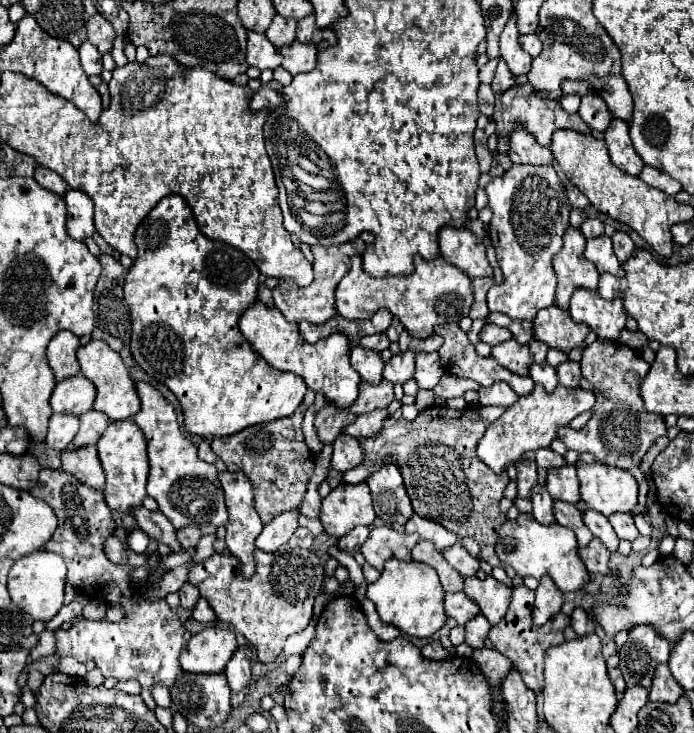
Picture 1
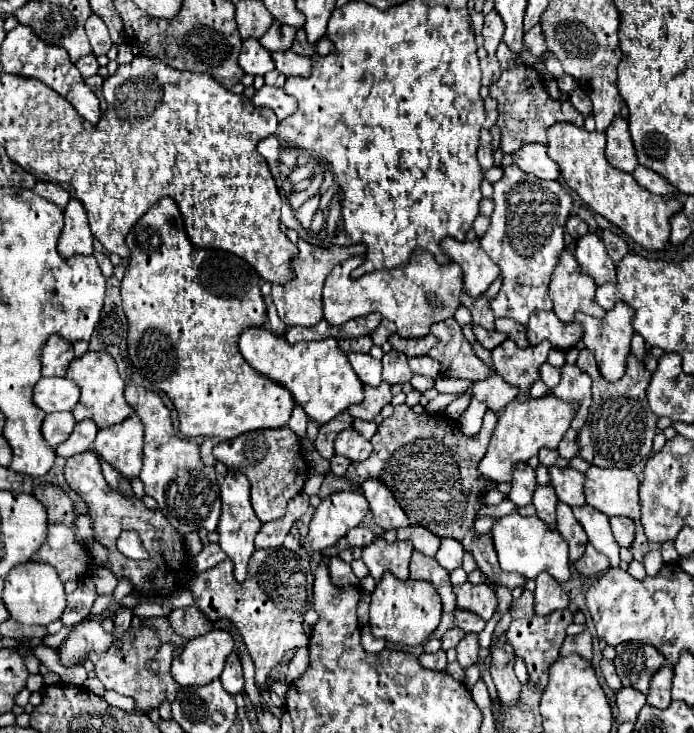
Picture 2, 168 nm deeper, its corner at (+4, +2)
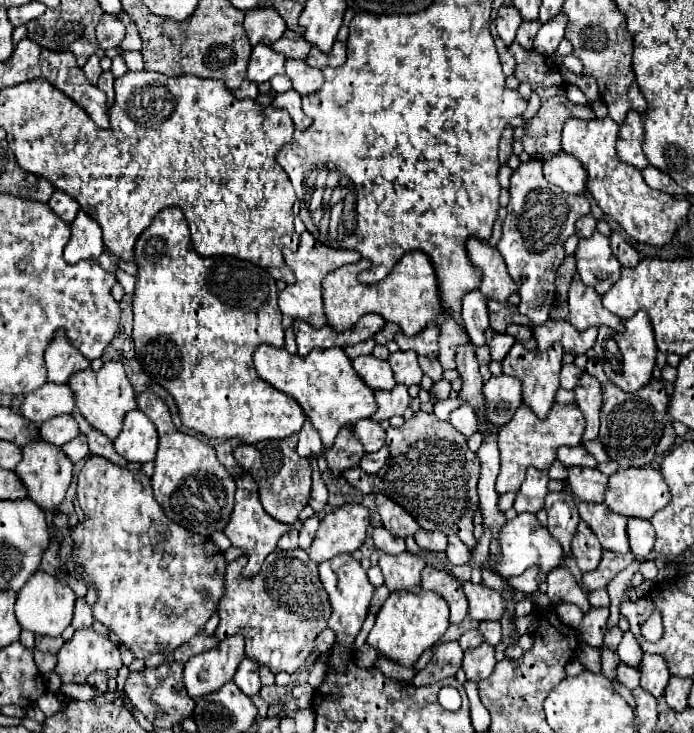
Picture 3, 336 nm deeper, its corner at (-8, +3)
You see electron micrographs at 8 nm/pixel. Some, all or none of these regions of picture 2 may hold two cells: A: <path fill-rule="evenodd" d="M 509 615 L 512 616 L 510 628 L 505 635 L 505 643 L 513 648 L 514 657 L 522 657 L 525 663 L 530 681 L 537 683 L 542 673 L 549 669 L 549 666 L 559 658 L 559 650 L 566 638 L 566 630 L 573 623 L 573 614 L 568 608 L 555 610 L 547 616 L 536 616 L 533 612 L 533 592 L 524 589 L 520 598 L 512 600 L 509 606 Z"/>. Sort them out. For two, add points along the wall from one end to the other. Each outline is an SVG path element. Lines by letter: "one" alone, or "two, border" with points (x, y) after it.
A: one

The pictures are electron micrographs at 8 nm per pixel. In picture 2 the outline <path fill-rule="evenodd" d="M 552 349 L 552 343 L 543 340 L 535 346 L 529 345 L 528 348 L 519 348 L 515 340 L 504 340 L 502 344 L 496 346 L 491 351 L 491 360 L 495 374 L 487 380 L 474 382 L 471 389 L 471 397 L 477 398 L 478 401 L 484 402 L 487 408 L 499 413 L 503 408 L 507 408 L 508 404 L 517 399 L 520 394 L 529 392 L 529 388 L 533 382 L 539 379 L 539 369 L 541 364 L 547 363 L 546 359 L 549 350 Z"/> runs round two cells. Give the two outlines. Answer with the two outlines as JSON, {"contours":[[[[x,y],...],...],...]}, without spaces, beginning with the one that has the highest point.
{"contours":[[[[508,337],[491,351],[495,374],[526,394],[531,384],[539,379],[540,366],[547,363],[550,349],[552,343],[548,340],[535,346],[529,345],[528,348],[519,348],[516,341]]],[[[493,374],[487,380],[474,382],[471,389],[471,397],[477,398],[478,401],[484,402],[487,408],[499,413],[503,408],[507,408],[508,404],[517,399],[522,391],[512,384],[502,379],[502,376]]]]}

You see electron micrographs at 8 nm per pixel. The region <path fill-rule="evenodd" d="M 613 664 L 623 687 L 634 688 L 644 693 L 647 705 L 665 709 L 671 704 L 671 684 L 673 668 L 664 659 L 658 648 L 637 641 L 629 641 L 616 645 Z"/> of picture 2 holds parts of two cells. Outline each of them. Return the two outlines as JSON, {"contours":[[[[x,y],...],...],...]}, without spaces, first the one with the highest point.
{"contours":[[[[629,641],[616,645],[613,664],[623,687],[648,695],[652,678],[667,660],[652,645]]],[[[665,663],[652,675],[649,692],[646,695],[647,705],[655,708],[665,709],[671,704],[671,684],[673,679],[673,668]]]]}

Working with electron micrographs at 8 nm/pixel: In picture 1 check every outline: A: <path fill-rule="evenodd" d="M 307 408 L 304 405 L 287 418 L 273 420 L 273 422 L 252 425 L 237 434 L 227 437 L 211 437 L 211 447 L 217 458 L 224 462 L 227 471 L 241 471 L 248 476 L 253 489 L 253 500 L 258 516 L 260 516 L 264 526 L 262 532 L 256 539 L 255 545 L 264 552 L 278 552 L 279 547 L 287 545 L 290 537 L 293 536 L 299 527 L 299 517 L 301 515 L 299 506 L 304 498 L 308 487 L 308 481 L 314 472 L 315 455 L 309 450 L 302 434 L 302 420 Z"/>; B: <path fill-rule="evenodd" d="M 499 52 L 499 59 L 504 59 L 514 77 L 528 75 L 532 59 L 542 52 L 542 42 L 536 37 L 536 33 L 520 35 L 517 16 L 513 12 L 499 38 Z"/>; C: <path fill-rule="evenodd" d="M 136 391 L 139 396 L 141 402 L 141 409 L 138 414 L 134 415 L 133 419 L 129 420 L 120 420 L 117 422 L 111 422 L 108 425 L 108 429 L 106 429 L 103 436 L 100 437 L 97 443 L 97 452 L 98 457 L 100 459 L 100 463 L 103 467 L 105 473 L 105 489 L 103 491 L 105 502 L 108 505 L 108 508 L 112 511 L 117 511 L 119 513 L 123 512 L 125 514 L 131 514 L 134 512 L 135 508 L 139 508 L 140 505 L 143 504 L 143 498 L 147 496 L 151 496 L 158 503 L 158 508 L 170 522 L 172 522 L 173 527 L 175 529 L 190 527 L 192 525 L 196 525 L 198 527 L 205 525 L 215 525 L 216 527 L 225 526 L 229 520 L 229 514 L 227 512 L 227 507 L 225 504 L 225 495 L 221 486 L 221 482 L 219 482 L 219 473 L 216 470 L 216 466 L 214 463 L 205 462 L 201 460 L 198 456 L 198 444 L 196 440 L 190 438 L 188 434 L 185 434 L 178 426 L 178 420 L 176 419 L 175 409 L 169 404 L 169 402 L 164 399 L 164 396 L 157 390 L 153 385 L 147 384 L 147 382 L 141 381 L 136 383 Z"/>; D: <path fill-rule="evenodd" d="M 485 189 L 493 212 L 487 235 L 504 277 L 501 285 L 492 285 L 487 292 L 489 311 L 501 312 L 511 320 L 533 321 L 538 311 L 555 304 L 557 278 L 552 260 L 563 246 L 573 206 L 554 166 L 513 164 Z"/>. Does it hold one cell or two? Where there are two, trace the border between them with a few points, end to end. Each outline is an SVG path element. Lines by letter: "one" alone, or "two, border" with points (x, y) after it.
A: two, border (298, 507), (292, 507), (278, 513), (264, 524)
B: two, border (521, 35), (518, 38), (519, 45), (532, 58)
C: two, border (133, 419), (143, 434), (146, 445), (148, 471), (145, 491), (147, 493)
D: one

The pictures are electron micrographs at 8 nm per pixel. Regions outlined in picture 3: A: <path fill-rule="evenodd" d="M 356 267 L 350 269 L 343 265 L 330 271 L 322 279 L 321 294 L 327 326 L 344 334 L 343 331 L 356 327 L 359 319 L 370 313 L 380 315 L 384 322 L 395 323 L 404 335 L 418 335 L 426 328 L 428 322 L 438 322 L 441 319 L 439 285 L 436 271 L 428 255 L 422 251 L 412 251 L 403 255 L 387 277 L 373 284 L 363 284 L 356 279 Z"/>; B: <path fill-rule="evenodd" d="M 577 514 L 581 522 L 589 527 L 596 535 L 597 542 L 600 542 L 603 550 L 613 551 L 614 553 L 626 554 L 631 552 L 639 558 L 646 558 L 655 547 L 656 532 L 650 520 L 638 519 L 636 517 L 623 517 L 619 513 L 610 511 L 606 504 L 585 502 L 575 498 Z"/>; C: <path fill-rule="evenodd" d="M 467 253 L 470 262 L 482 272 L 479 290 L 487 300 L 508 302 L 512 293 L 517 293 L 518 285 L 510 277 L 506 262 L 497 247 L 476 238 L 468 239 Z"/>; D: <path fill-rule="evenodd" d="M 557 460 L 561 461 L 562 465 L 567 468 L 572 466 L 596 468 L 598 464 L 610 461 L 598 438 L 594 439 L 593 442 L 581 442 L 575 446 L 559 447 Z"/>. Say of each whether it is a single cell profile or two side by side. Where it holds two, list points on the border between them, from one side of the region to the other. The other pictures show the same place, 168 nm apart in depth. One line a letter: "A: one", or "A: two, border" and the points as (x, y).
A: one
B: two, border (627, 518), (626, 534), (631, 551)
C: one
D: two, border (580, 444), (589, 453), (599, 463)

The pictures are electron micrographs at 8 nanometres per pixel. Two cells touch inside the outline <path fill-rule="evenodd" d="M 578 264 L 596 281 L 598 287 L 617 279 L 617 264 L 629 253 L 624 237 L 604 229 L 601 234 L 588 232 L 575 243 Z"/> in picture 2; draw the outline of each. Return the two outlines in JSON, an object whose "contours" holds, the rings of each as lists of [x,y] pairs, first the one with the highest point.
{"contours":[[[[604,229],[600,235],[608,255],[613,260],[614,264],[617,265],[622,261],[622,258],[629,253],[629,245],[624,237],[618,236],[618,234],[614,234],[614,232],[611,232],[610,230]]],[[[588,232],[575,243],[574,254],[578,264],[596,281],[598,287],[617,279],[617,265],[608,255],[602,237],[597,232]]]]}

